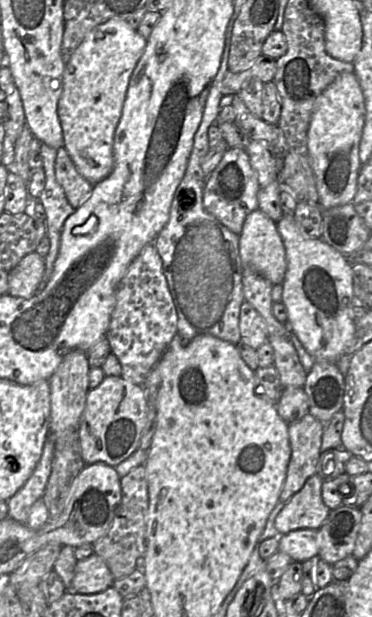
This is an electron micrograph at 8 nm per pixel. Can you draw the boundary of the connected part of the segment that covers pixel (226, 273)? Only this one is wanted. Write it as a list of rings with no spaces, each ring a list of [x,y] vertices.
[[[232,31],[230,35],[230,40],[228,40],[228,35],[226,35],[225,37],[225,45],[224,45],[224,51],[222,54],[221,63],[220,63],[218,72],[210,85],[208,97],[203,110],[203,116],[198,126],[198,129],[194,135],[193,147],[189,156],[188,165],[187,165],[184,177],[181,180],[180,184],[178,185],[173,196],[173,200],[170,207],[169,220],[166,223],[166,225],[163,227],[163,229],[160,231],[160,233],[157,235],[157,237],[155,238],[154,244],[155,244],[156,250],[158,251],[162,259],[164,275],[166,277],[168,287],[177,311],[177,331],[178,331],[177,334],[179,334],[185,340],[192,340],[199,335],[212,335],[219,339],[222,339],[224,341],[227,341],[236,345],[239,341],[242,340],[242,337],[239,331],[239,319],[240,319],[241,305],[245,301],[244,294],[243,294],[243,284],[242,284],[242,265],[241,265],[240,256],[239,256],[239,236],[233,233],[232,231],[230,231],[216,217],[214,217],[212,214],[210,214],[205,210],[203,206],[203,191],[204,191],[204,186],[205,186],[207,177],[205,177],[201,168],[201,161],[210,149],[210,146],[208,144],[208,129],[211,125],[216,123],[219,111],[221,109],[220,100],[223,97],[221,93],[221,86],[222,86],[222,82],[225,74],[227,73],[227,71],[229,71],[228,58],[229,58],[229,51],[230,51],[230,45],[231,45],[231,36],[232,36]]]

